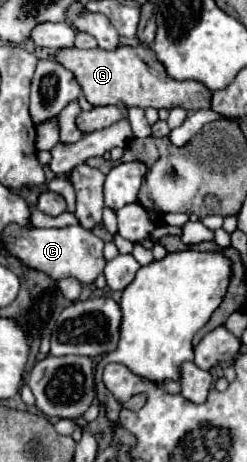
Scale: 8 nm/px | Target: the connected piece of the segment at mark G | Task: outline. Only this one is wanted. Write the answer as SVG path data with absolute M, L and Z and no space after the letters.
M138 45L138 47L118 47L114 51L104 51L104 49L60 49L54 59L58 59L58 63L62 63L62 67L66 67L68 71L74 73L78 85L82 87L84 97L88 99L88 103L92 103L94 107L98 105L116 105L116 107L154 107L154 109L172 109L172 107L184 107L188 111L196 111L196 109L208 109L210 107L210 97L212 93L198 81L176 81L170 79L162 67L162 63L158 63L150 53L146 53L146 47Z

